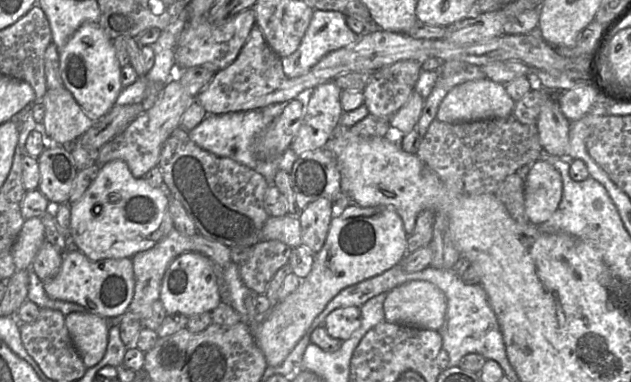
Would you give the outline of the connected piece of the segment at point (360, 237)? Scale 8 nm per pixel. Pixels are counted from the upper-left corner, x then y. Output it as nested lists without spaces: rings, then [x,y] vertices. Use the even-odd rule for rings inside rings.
[[[351,202],[333,216],[322,249],[314,255],[310,273],[298,288],[279,301],[263,321],[252,328],[267,366],[283,363],[314,319],[340,291],[400,264],[408,253],[408,235],[396,209],[389,205],[361,207]]]

